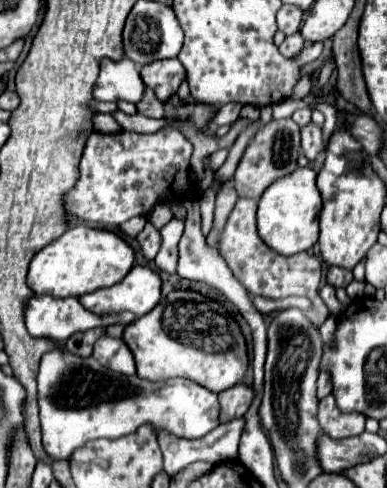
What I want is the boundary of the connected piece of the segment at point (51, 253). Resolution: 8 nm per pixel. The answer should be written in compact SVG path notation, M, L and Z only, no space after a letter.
M76 225L36 253L28 271L28 285L36 295L80 297L84 293L120 283L134 267L134 261L134 249L116 233Z

